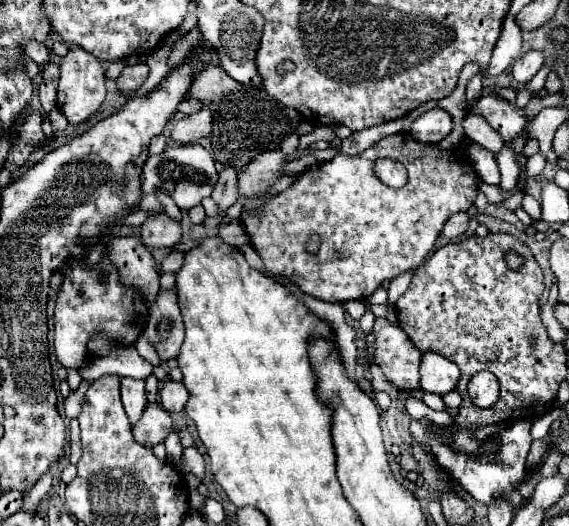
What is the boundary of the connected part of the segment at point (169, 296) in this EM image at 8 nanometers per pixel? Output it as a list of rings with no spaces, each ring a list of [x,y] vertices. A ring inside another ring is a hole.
[[[174,290],[158,292],[148,314],[144,336],[156,348],[162,362],[178,356],[178,350],[184,342],[184,324]]]

